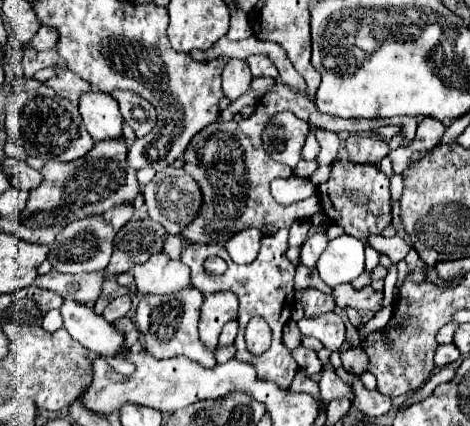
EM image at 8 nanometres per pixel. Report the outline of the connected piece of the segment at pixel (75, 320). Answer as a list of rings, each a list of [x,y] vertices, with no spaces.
[[[67,299],[61,307],[61,315],[65,321],[65,329],[69,335],[79,341],[83,347],[107,357],[109,365],[115,367],[121,375],[131,375],[135,367],[127,361],[113,359],[117,353],[123,351],[123,335],[115,329],[111,329],[111,323],[107,323],[101,315],[97,315],[91,307],[87,307],[81,301]]]

